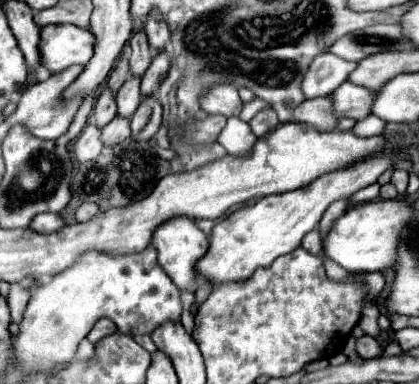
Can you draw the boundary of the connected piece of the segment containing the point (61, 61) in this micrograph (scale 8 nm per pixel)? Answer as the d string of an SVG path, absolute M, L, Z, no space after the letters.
M70 24L44 26L40 32L42 64L52 72L62 72L72 64L88 64L94 54L94 34L88 28Z

